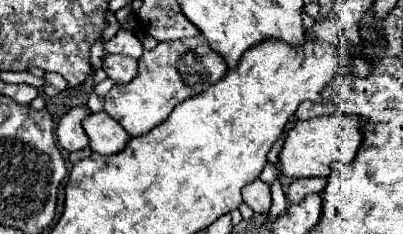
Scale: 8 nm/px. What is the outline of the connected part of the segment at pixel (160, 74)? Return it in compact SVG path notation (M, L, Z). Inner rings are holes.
M202 35L164 41L154 49L144 51L144 55L140 57L136 79L132 79L128 85L114 85L106 93L104 111L112 119L116 119L130 133L130 137L138 137L164 123L180 101L208 89L218 79L222 79L224 73L226 61L222 61L218 53L214 53L214 49L206 45L206 39Z

